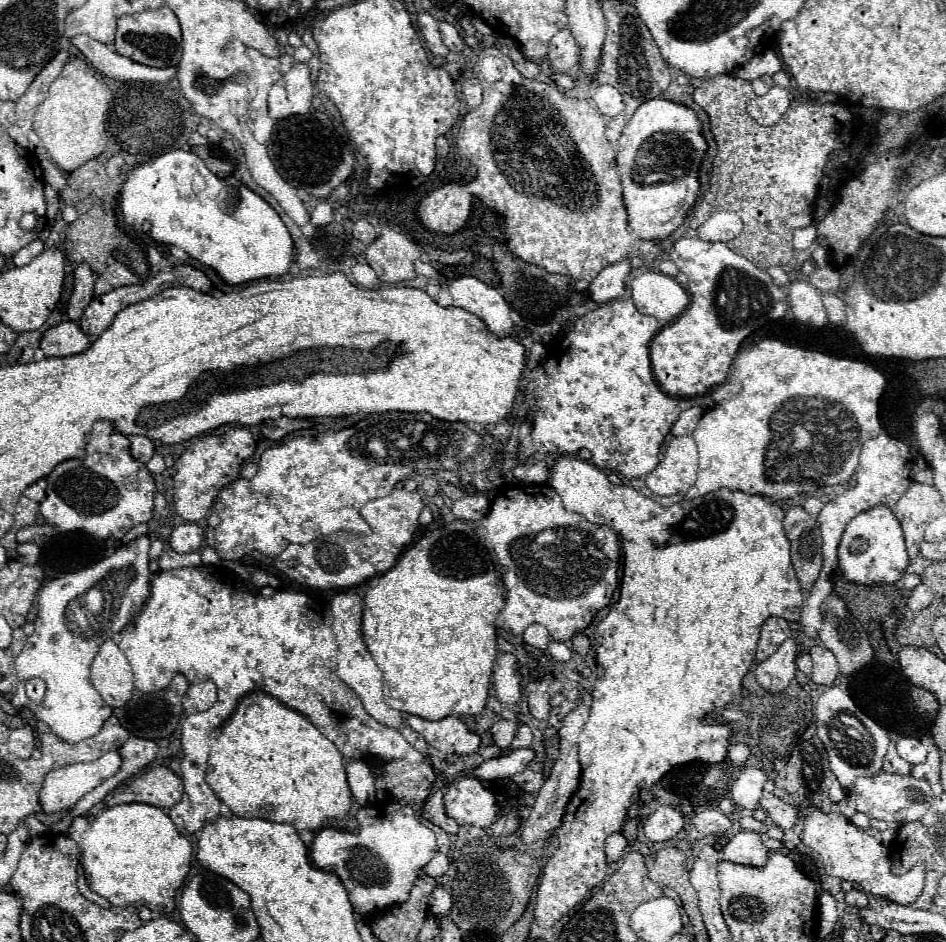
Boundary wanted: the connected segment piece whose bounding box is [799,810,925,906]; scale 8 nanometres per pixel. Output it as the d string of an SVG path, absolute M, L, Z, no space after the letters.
M809 810L807 818L803 822L803 832L799 834L801 842L815 850L825 866L825 872L833 878L855 882L861 886L863 892L871 896L879 896L885 900L891 900L895 904L913 904L917 900L917 884L925 882L923 866L911 868L905 876L895 876L889 872L889 856L887 848L875 840L873 836L865 834L865 830L859 830L853 826L851 820L847 820L841 812L819 812Z

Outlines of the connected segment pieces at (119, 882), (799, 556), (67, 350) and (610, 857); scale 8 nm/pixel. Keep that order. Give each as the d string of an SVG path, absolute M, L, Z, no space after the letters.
M119 804L107 808L85 832L81 848L83 848L83 866L91 890L101 894L111 906L141 904L147 908L151 906L149 910L155 910L159 906L163 906L165 910L175 908L175 896L177 890L183 888L185 884L193 854L191 842L177 830L171 818L161 808L149 804Z
M791 506L785 510L783 530L791 544L791 562L801 588L809 588L823 566L817 522L803 506Z
M59 322L57 326L49 328L39 348L45 356L69 356L83 352L89 346L89 336L79 328L77 322Z
M611 834L605 840L605 858L607 858L607 864L615 864L625 854L625 848L627 848L625 838L621 834Z

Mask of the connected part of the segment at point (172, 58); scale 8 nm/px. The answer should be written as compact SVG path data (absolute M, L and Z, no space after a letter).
M157 8L157 10L145 10L135 14L125 14L117 20L117 34L115 34L115 52L131 58L145 66L155 68L167 68L177 66L179 60L179 44L181 44L181 32L179 22L175 14L169 8Z

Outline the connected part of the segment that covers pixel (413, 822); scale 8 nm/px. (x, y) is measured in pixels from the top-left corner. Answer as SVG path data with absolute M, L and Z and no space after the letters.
M409 804L363 807L356 814L356 820L356 832L337 828L319 830L311 844L309 858L317 868L339 876L353 910L365 916L407 900L415 878L437 852L437 838L433 830L419 822L417 812Z

